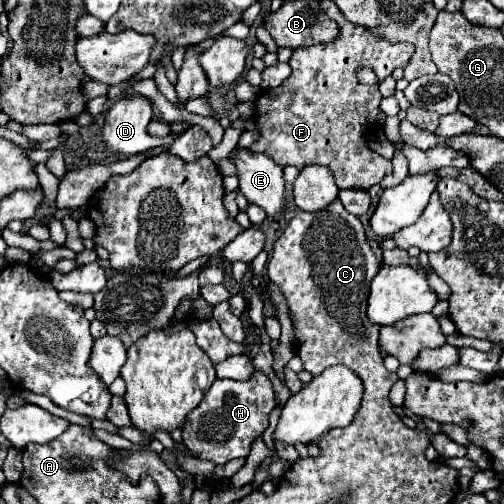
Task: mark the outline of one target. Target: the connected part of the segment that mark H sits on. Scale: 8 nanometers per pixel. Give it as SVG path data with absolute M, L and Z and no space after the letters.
M254 372L254 378L248 382L216 378L204 400L192 410L192 414L188 414L188 422L182 426L184 446L194 456L216 464L244 458L250 454L252 442L268 428L268 414L274 406L276 394L272 382L262 372Z

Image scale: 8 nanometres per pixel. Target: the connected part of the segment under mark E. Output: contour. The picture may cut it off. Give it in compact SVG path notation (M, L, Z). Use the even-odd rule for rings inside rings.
M246 148L238 150L234 160L238 168L240 192L250 204L260 206L268 216L276 216L284 208L284 172L266 154L254 154Z

